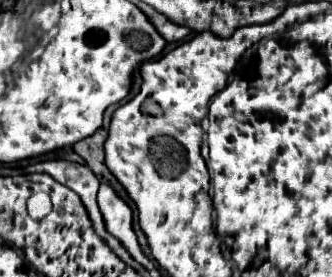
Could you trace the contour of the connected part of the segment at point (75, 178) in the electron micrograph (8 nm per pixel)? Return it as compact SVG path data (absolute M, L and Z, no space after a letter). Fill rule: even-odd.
M45 160L45 162L35 164L33 172L45 172L45 174L53 176L57 182L61 182L63 186L71 188L73 192L77 192L79 198L81 198L81 202L85 204L85 208L89 212L89 218L91 218L97 234L101 238L109 238L111 236L107 232L107 228L105 228L103 216L101 216L99 206L97 206L99 180L91 172L89 166L75 164L75 162L69 162L69 160Z

